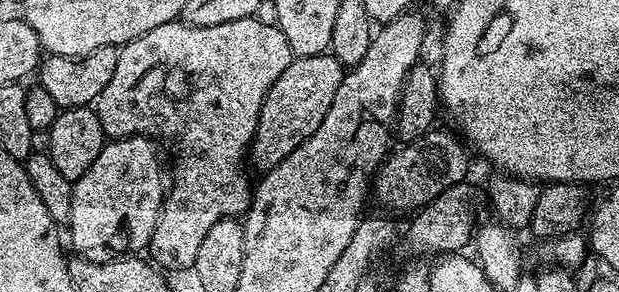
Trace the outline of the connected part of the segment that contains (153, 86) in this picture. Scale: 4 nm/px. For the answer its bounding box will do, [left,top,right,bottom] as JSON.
[96,16,292,269]

